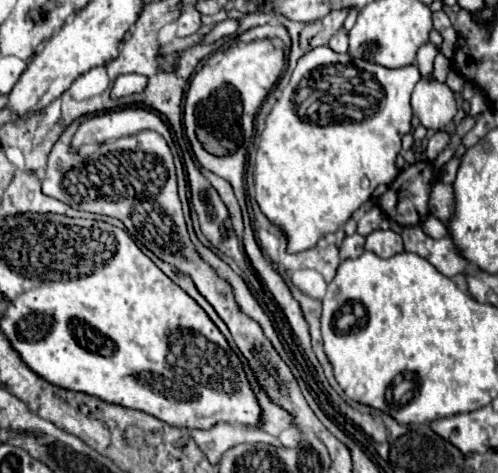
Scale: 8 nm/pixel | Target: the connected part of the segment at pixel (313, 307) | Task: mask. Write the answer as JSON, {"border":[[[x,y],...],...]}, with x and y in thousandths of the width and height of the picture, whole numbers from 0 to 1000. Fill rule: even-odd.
{"border":[[[578,596],[578,609],[582,609],[586,626],[594,630],[594,638],[602,643],[602,651],[606,651],[606,660],[610,660],[610,672],[614,672],[614,681],[618,681],[618,689],[622,689],[627,736],[631,736],[631,744],[635,744],[635,757],[639,757],[639,765],[647,770],[647,782],[651,782],[651,791],[659,795],[659,803],[671,803],[667,774],[663,774],[663,765],[659,765],[659,757],[655,757],[655,748],[651,748],[651,740],[647,740],[647,710],[643,710],[643,660],[647,660],[647,643],[643,643],[639,634],[627,634],[622,626],[606,622],[606,617],[602,617],[590,600],[582,600],[582,596]]]}

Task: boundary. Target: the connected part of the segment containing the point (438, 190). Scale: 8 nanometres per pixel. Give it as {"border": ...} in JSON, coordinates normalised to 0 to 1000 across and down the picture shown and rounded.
{"border":[[[871,385],[867,406],[863,406],[863,423],[859,423],[859,440],[863,440],[867,457],[896,469],[908,457],[908,440],[912,440],[908,393],[888,389],[888,385]]]}

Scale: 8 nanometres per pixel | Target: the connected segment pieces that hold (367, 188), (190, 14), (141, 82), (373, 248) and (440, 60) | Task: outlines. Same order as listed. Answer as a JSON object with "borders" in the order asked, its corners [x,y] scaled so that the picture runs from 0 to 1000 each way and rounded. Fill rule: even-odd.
{"borders":[[[[639,97],[639,101],[627,101],[622,110],[614,110],[590,152],[586,152],[586,165],[578,173],[578,182],[570,186],[562,211],[554,216],[554,224],[546,228],[542,245],[534,249],[534,271],[522,288],[522,309],[518,309],[518,326],[514,326],[514,359],[510,359],[510,389],[514,389],[514,427],[526,444],[526,452],[550,474],[558,478],[570,495],[574,495],[574,507],[578,507],[578,520],[574,520],[574,533],[578,537],[590,537],[590,533],[606,533],[606,529],[618,529],[618,524],[631,524],[635,512],[663,495],[663,490],[675,490],[703,457],[711,444],[719,444],[731,427],[743,423],[747,406],[755,393],[763,389],[787,389],[791,376],[799,372],[799,355],[795,355],[795,330],[807,313],[807,288],[823,275],[823,254],[827,254],[827,228],[823,228],[823,199],[835,182],[835,173],[843,169],[843,152],[835,140],[819,140],[819,144],[799,144],[799,148],[783,148],[783,144],[763,144],[759,135],[747,135],[747,131],[735,131],[735,127],[711,127],[703,114],[679,114],[671,106],[663,106],[659,97]]],[[[373,17],[357,34],[357,68],[353,76],[382,76],[402,59],[402,25],[394,17]]],[[[249,156],[249,161],[241,161],[229,173],[221,207],[233,211],[233,207],[245,207],[245,203],[281,199],[281,195],[293,190],[293,178],[297,178],[297,161],[285,161],[285,156]]],[[[751,486],[735,499],[735,529],[759,537],[763,545],[783,545],[791,537],[803,537],[811,529],[807,499],[791,486]]],[[[880,114],[880,118],[876,118],[876,131],[871,131],[871,152],[867,152],[867,156],[871,156],[880,169],[896,169],[900,148],[904,148],[904,127],[900,127],[892,114]]]]}

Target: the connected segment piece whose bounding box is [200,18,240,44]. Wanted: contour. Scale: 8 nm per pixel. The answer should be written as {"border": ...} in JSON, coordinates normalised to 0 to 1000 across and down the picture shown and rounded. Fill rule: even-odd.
{"border":[[[454,38],[454,42],[438,47],[438,51],[402,85],[402,93],[430,93],[430,89],[442,85],[442,80],[466,76],[466,72],[474,72],[478,55],[482,55],[482,42],[478,42],[478,38]]]}

